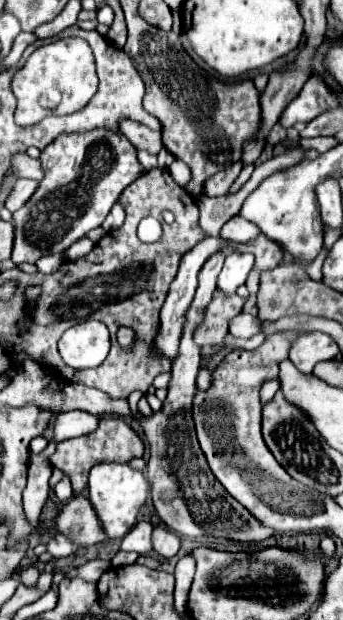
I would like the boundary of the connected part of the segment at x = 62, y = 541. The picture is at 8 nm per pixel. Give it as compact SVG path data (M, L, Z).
M57 535L57 539L51 539L51 541L47 543L47 553L49 553L51 559L55 561L55 559L61 559L61 557L73 555L73 553L75 553L75 547L73 547L73 543L71 543L67 537Z

